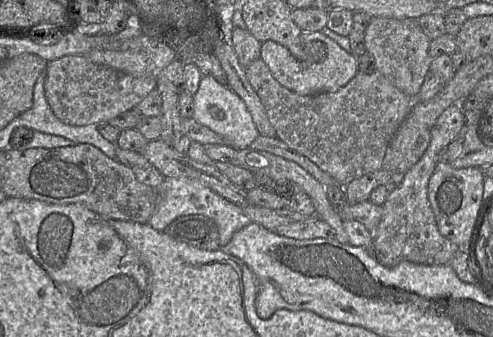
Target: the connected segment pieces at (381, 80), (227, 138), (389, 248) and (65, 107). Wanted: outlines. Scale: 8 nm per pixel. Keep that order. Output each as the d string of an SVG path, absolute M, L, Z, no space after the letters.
M259 58L245 68L276 137L307 157L340 185L382 169L389 142L410 113L417 97L402 93L380 72L358 73L336 92L302 96L283 87Z
M202 76L199 88L193 96L193 105L193 119L220 135L225 144L233 148L241 150L249 148L259 136L243 100L228 85L219 83L212 76Z
M452 104L438 117L431 129L431 139L420 160L403 174L401 182L382 205L381 221L372 233L372 254L385 267L393 267L402 261L424 265L448 265L457 245L443 237L428 199L428 184L438 164L438 155L450 142L465 130L464 114L459 104Z
M83 54L67 55L48 61L45 71L44 92L47 102L59 120L72 126L106 123L134 109L157 88L156 74L134 76L94 63Z

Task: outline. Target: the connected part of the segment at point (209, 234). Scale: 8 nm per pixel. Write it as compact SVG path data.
M204 215L180 216L163 230L171 238L202 250L218 250L219 232L215 222Z

